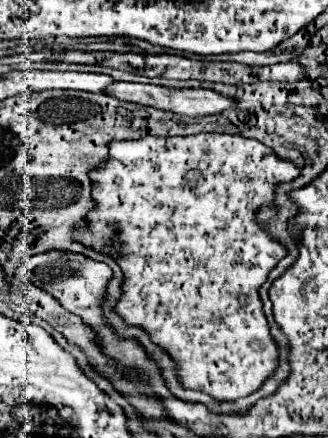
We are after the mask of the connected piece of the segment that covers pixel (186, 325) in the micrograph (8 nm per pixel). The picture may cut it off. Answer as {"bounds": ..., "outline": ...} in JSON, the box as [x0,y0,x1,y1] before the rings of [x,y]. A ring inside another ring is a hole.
{"bounds":[73,133,301,401],"outline":[[[197,133],[197,135],[189,135],[189,137],[153,137],[153,135],[147,135],[147,137],[135,139],[135,141],[111,141],[109,143],[109,155],[107,155],[105,163],[89,171],[89,179],[93,183],[91,199],[95,203],[95,209],[87,213],[85,227],[73,231],[73,241],[81,243],[83,247],[93,249],[97,253],[111,255],[113,261],[117,261],[117,265],[123,271],[123,283],[121,283],[121,299],[113,307],[115,313],[121,315],[127,325],[145,329],[149,333],[151,341],[157,343],[163,351],[167,351],[167,355],[175,361],[177,377],[185,389],[205,391],[217,401],[237,401],[237,399],[247,397],[249,393],[257,391],[263,385],[263,381],[275,373],[275,369],[279,365],[279,349],[277,349],[277,341],[271,337],[271,331],[269,331],[269,325],[267,325],[267,319],[263,313],[259,287],[267,281],[271,269],[275,269],[277,263],[287,255],[287,247],[283,247],[279,241],[275,241],[255,221],[255,211],[259,211],[265,205],[269,205],[269,207],[275,205],[275,187],[279,183],[293,181],[299,173],[301,171],[297,165],[277,157],[269,147],[265,147],[257,139],[247,139],[241,135],[227,135],[227,133]],[[191,169],[199,169],[201,177],[203,177],[203,183],[197,189],[189,189],[187,181],[185,181],[185,175]]]}

